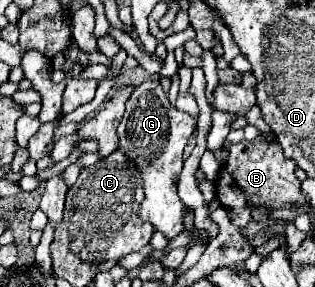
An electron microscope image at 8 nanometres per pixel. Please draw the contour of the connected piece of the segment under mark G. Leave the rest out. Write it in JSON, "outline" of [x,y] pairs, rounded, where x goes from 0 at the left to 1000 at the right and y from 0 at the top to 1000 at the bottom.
{"outline":[[[498,279],[454,286],[403,348],[397,404],[378,425],[378,523],[403,530],[416,557],[429,557],[435,585],[454,599],[460,627],[460,697],[448,711],[448,760],[486,780],[492,801],[517,808],[530,829],[556,829],[556,801],[581,801],[581,732],[587,711],[562,683],[556,613],[581,585],[581,516],[600,495],[625,439],[625,411],[600,404],[594,390],[562,383],[517,321]]]}

